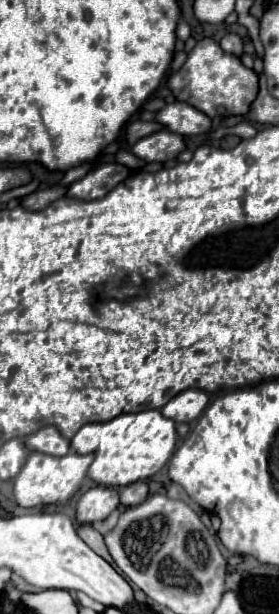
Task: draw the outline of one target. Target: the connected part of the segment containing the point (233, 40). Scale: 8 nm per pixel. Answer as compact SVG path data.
M227 34L227 36L223 36L221 48L223 48L227 54L233 54L233 56L237 56L237 58L243 56L243 40L241 40L237 34Z

